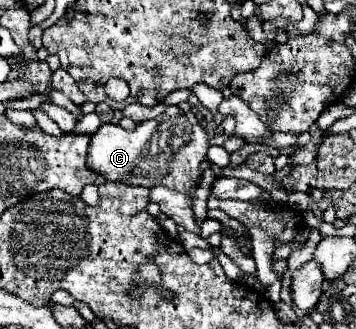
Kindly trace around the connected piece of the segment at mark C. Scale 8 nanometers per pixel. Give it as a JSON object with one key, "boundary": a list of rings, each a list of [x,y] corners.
{"boundary":[[[167,107],[159,119],[139,123],[135,131],[125,131],[115,123],[101,125],[91,137],[87,167],[107,181],[123,181],[125,185],[141,187],[163,185],[167,189],[193,195],[201,177],[199,163],[205,159],[207,149],[209,139],[197,117],[191,111]]]}

